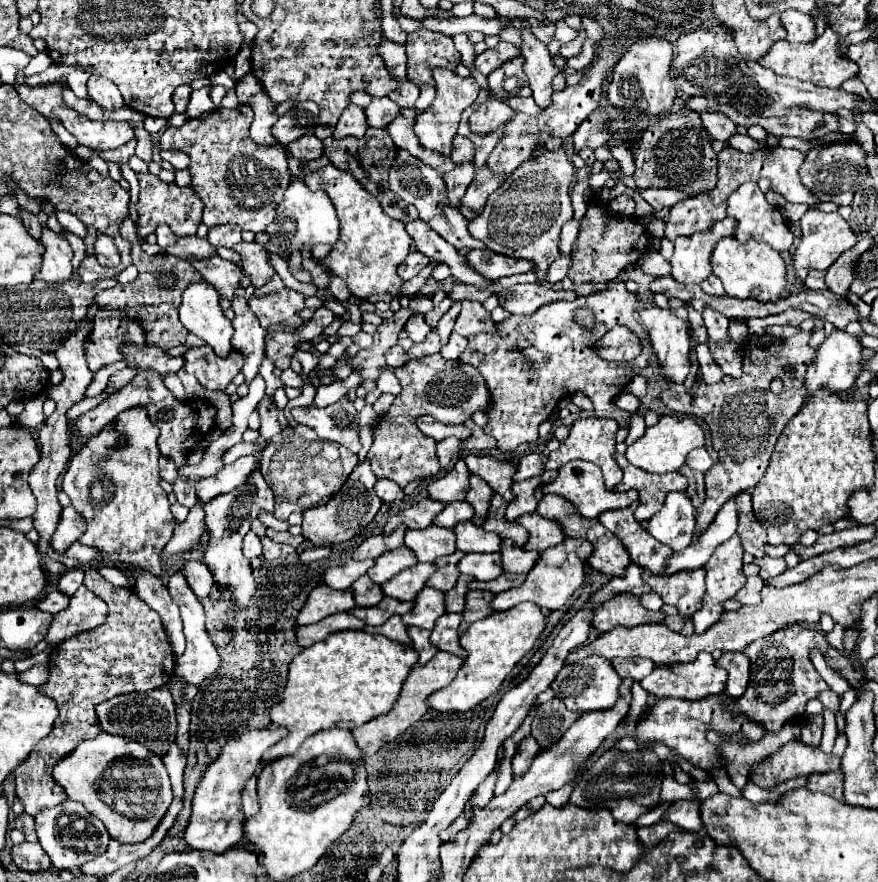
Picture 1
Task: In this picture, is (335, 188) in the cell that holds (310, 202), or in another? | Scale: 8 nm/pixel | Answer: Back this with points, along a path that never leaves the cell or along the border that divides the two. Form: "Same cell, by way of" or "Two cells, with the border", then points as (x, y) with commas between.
Two cells, with the border (304, 178), (307, 187), (312, 192), (327, 193), (337, 210), (340, 221), (340, 237), (338, 243), (333, 246)

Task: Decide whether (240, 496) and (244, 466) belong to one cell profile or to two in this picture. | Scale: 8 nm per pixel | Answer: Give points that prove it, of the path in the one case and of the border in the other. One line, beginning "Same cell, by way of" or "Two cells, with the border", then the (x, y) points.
Two cells, with the border (205, 502), (210, 502), (211, 499), (223, 493), (230, 493), (235, 487), (243, 486), (255, 471), (260, 470)

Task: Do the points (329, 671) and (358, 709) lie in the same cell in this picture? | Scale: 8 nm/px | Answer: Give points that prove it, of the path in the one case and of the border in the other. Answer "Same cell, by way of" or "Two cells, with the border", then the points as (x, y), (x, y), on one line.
Same cell, by way of (333, 699)

